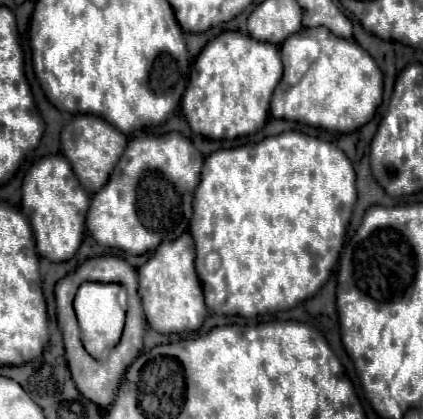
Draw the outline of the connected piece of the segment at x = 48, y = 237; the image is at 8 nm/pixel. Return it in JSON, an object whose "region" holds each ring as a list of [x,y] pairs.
{"region":[[[46,156],[32,164],[22,182],[22,214],[32,226],[40,256],[52,262],[64,262],[76,254],[84,238],[84,218],[88,204],[88,192],[80,186],[70,162],[64,156]]]}

